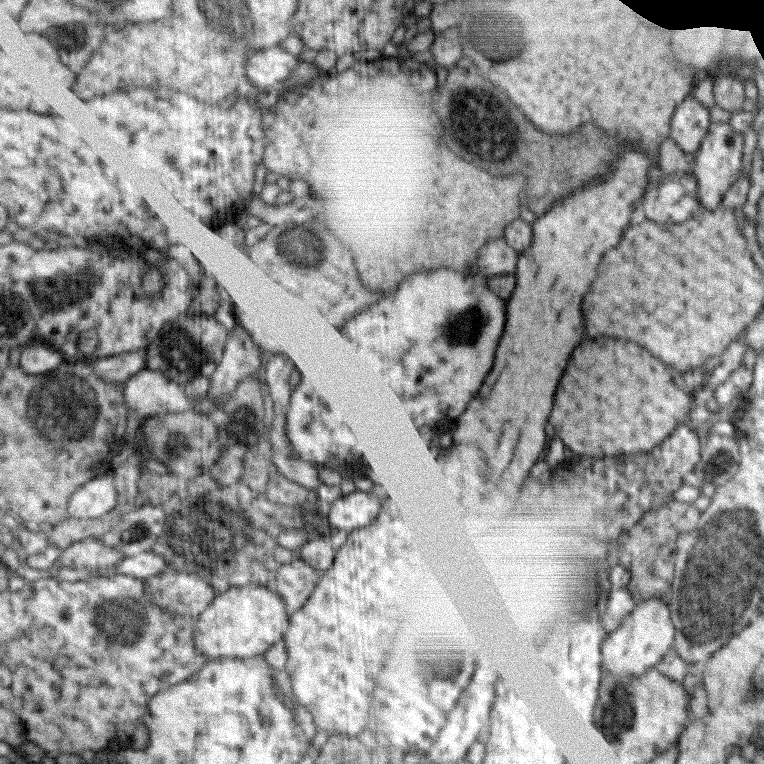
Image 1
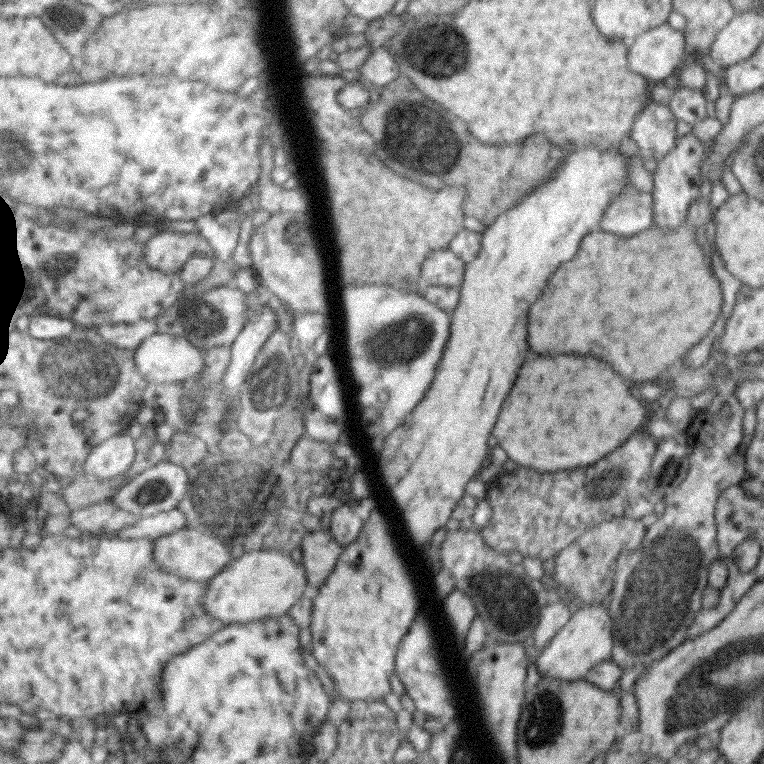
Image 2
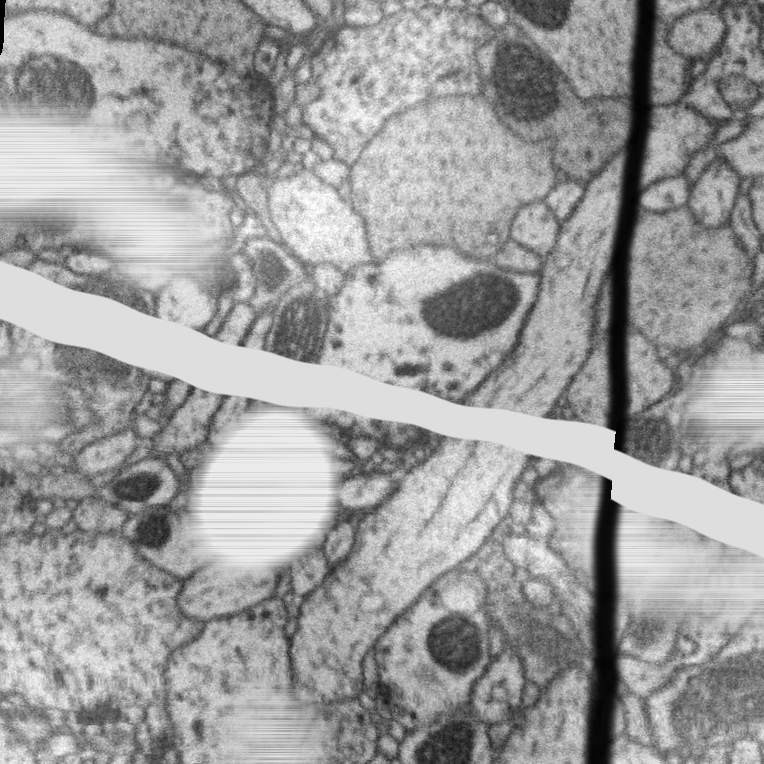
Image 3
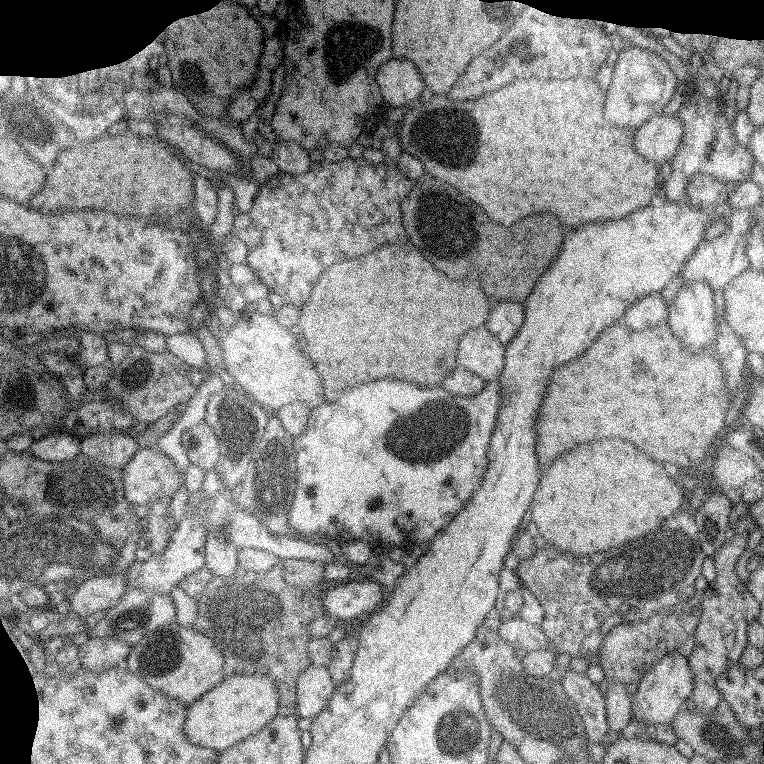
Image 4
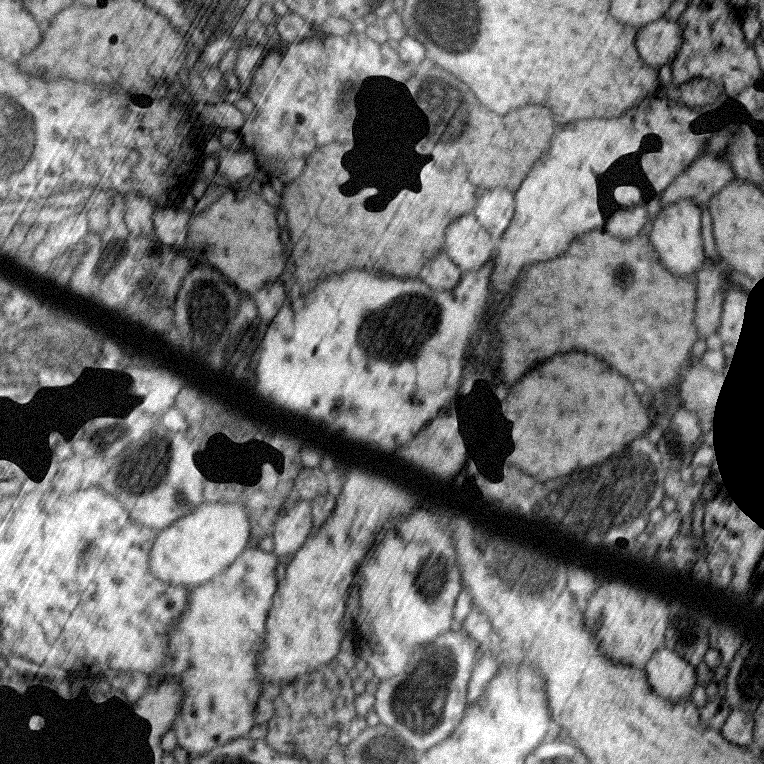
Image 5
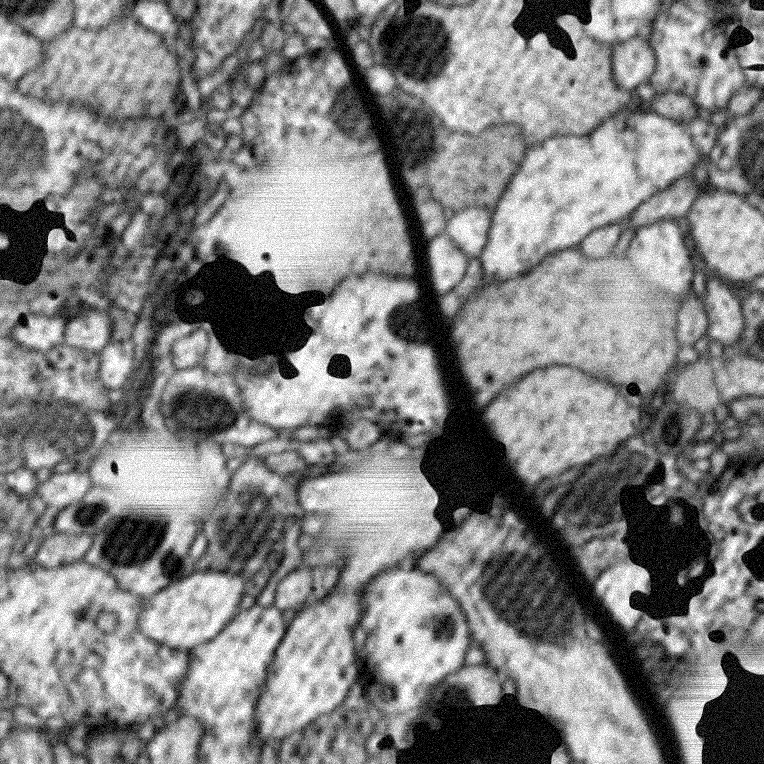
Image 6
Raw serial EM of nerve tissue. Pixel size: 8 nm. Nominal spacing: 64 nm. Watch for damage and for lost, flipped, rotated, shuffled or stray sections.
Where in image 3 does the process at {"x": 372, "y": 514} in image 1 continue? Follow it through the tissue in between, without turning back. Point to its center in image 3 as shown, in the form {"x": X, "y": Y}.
{"x": 369, "y": 492}

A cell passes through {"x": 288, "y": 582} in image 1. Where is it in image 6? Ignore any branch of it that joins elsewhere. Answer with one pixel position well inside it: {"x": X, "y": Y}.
{"x": 296, "y": 588}

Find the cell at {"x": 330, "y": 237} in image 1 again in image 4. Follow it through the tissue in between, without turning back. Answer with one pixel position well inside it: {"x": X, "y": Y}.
{"x": 265, "y": 358}

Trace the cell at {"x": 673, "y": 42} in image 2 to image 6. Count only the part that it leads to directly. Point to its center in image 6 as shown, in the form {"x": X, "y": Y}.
{"x": 636, "y": 62}

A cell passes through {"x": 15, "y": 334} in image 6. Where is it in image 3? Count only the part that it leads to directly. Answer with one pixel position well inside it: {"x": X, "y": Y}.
{"x": 91, "y": 264}

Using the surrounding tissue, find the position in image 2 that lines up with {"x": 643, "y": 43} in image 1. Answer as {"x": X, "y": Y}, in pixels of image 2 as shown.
{"x": 602, "y": 54}

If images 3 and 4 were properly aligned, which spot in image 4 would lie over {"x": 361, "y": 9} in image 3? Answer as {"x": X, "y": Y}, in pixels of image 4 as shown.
{"x": 291, "y": 158}

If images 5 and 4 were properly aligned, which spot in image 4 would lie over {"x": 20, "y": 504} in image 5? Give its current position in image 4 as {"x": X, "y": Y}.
{"x": 41, "y": 690}

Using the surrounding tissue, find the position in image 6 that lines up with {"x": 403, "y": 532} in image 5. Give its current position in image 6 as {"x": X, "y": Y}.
{"x": 412, "y": 587}

